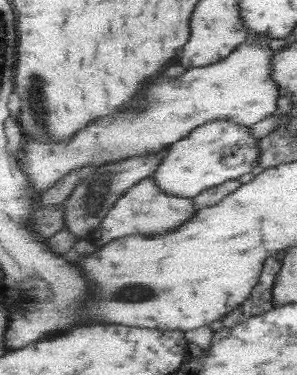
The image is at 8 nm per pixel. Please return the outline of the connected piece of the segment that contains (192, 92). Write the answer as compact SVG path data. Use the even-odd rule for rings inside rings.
M258 37L255 41L241 44L230 56L222 62L210 66L188 68L187 71L176 78L160 76L148 88L148 106L144 112L120 112L118 116L108 116L106 120L98 120L94 128L86 128L86 132L78 132L70 144L52 144L52 142L38 142L30 140L26 146L26 161L22 162L23 171L29 176L31 193L40 196L52 188L61 178L69 175L73 170L88 168L89 172L98 165L108 164L112 161L122 160L133 156L147 155L148 153L165 153L168 146L185 139L194 129L209 122L229 120L239 125L254 126L264 118L272 116L278 110L280 98L279 84L273 77L273 58L275 51L268 46L267 38Z

